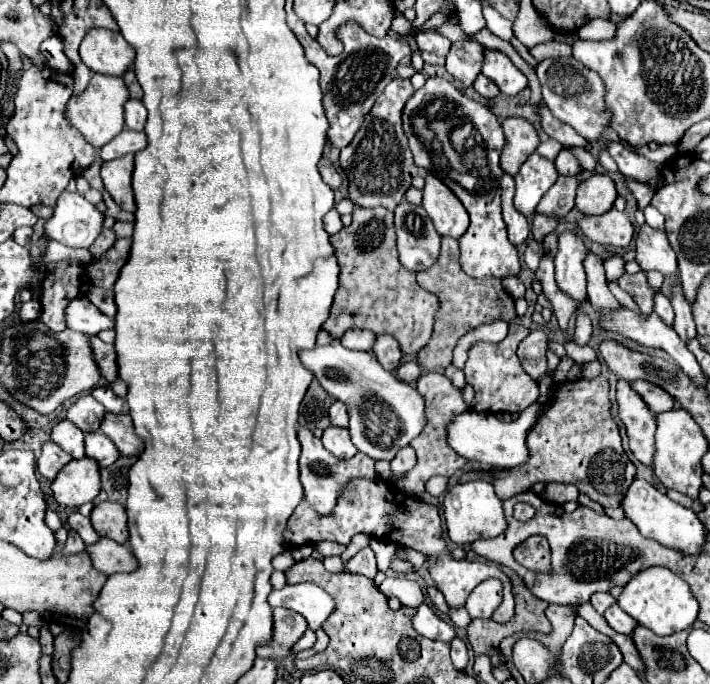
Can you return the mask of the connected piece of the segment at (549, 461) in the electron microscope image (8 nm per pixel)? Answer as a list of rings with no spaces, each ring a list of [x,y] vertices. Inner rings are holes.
[[[599,375],[595,379],[575,379],[553,383],[551,397],[545,403],[537,423],[529,429],[529,459],[521,467],[509,471],[489,469],[499,499],[531,491],[535,483],[573,483],[601,507],[619,507],[625,491],[635,479],[635,465],[621,447],[619,427],[611,417],[609,381]]]

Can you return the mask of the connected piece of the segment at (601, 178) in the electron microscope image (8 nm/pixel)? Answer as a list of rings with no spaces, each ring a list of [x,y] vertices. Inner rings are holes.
[[[595,173],[587,181],[579,183],[575,207],[583,215],[601,215],[607,213],[617,199],[615,183],[607,173]]]

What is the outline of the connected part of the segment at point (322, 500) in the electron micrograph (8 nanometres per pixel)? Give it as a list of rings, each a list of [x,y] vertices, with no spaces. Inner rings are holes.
[[[299,427],[297,429],[297,437],[301,441],[301,459],[299,459],[299,467],[301,467],[301,485],[305,489],[305,499],[319,511],[319,513],[331,513],[335,503],[337,503],[337,495],[339,495],[339,487],[343,483],[347,483],[353,477],[369,477],[375,479],[375,467],[373,467],[373,459],[367,457],[365,453],[357,453],[355,457],[347,459],[347,461],[339,461],[337,457],[333,457],[329,451],[325,451],[321,439],[317,439],[307,427]]]

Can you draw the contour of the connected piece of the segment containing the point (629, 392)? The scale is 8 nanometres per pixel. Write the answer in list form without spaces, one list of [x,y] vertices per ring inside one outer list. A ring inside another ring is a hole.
[[[623,379],[617,383],[617,405],[619,405],[619,417],[627,427],[631,453],[639,463],[653,469],[655,429],[657,429],[655,413],[649,411],[645,401]]]

